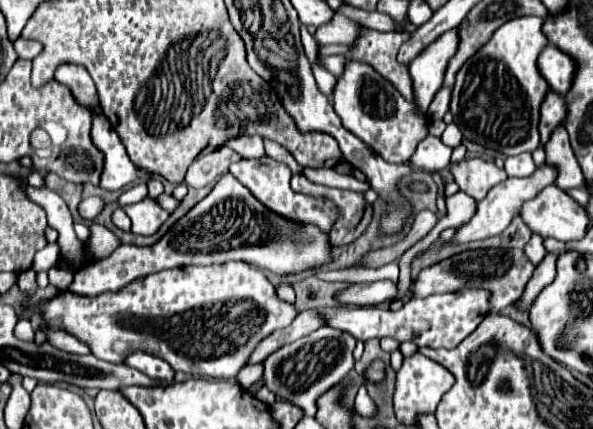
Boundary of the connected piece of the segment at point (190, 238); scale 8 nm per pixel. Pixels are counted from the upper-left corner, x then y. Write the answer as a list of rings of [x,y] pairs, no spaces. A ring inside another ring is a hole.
[[[228,172],[216,182],[214,190],[204,200],[200,200],[188,214],[184,214],[174,226],[170,226],[170,230],[156,244],[118,246],[108,258],[86,264],[86,268],[78,270],[68,290],[82,296],[96,296],[106,290],[118,292],[126,284],[156,274],[160,270],[182,268],[190,264],[210,266],[230,260],[242,260],[276,276],[286,276],[330,264],[332,246],[328,234],[322,236],[322,232],[318,232],[314,224],[298,228],[298,224],[290,224],[284,216],[270,212],[270,208],[256,200],[254,194]]]

